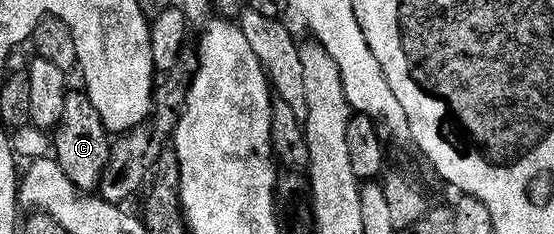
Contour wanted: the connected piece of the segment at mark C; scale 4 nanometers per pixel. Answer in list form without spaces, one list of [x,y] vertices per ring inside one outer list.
[[[69,92],[62,119],[54,130],[54,157],[71,183],[85,193],[95,192],[111,159],[112,141],[98,109],[87,92]]]

